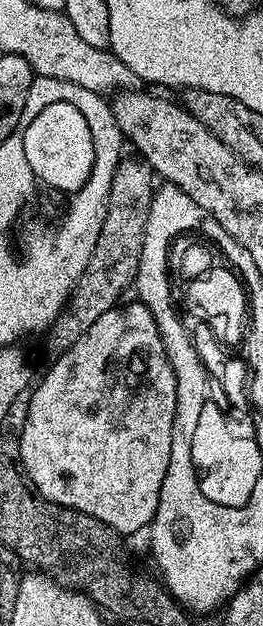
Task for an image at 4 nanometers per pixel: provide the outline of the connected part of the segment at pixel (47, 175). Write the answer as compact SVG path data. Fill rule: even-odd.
M58 102L52 108L44 106L26 126L28 128L22 130L20 142L22 142L22 152L26 154L32 172L38 170L45 181L79 188L92 162L90 134L82 116L69 106L68 102Z

